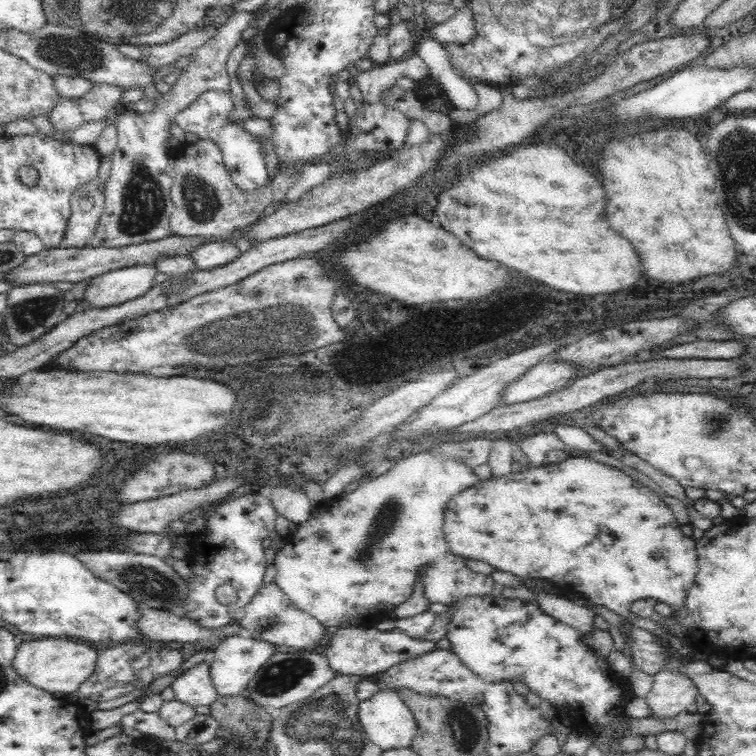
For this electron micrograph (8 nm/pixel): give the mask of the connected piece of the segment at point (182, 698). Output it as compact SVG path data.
M200 662L190 667L185 673L178 675L170 688L174 692L174 700L195 709L200 706L210 706L219 698L210 677L210 664Z

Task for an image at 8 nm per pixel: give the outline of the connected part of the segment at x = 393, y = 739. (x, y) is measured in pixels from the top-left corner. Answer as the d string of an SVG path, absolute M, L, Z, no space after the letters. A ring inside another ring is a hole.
M396 689L379 690L371 698L361 701L358 717L370 741L383 752L396 748L411 748L412 740L418 735L418 723Z

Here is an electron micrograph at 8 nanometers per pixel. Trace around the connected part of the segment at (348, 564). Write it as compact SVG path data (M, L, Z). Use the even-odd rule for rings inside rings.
M423 448L408 451L385 473L364 480L350 493L344 492L313 507L309 519L297 526L294 536L285 537L285 545L275 552L275 583L296 608L311 614L331 631L342 627L374 627L375 623L387 618L392 609L410 598L418 566L426 562L431 562L431 568L425 572L423 587L430 602L450 605L461 598L490 595L495 580L490 574L472 570L467 565L468 558L454 554L443 530L450 498L478 481L474 468L457 458L433 454Z

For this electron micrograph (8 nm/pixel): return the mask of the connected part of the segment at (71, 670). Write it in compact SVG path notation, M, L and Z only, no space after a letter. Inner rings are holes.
M44 638L22 642L12 658L15 672L31 686L63 696L76 694L80 684L95 672L98 648L86 642L76 640L60 640L60 638Z

